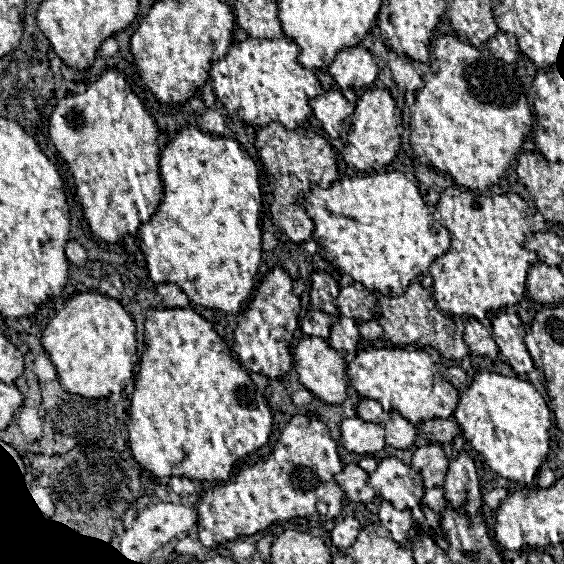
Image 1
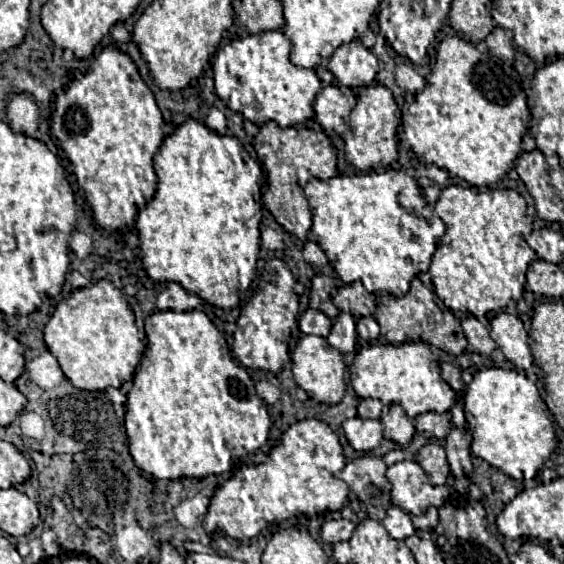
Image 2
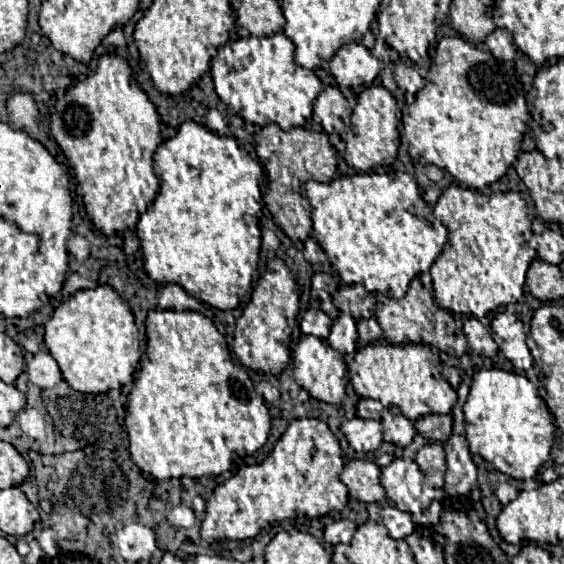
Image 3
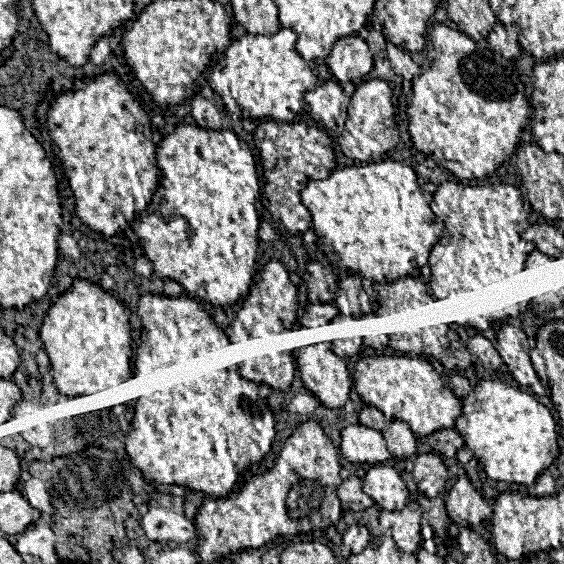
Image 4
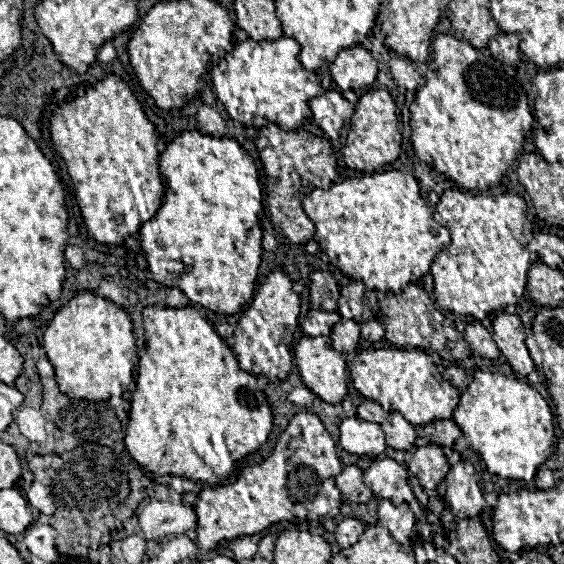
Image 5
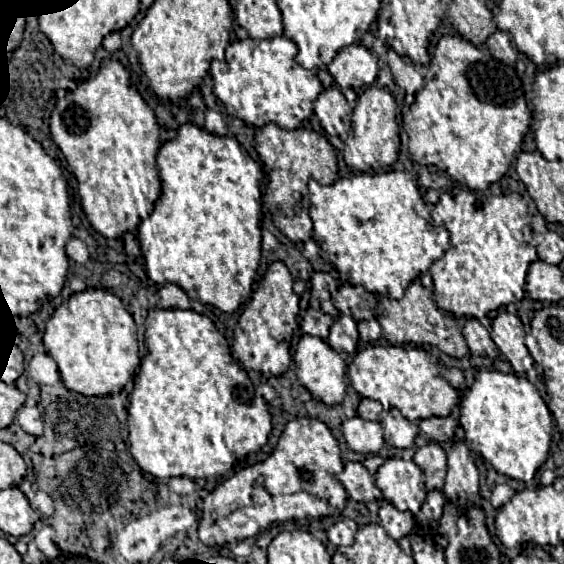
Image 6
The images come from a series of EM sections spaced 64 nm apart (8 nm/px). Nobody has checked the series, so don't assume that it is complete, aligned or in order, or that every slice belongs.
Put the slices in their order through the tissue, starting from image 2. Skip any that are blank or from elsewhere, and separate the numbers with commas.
2, 3, 6, 1, 5, 4

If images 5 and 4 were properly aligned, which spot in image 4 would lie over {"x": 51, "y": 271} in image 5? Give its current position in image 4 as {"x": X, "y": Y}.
{"x": 47, "y": 257}

